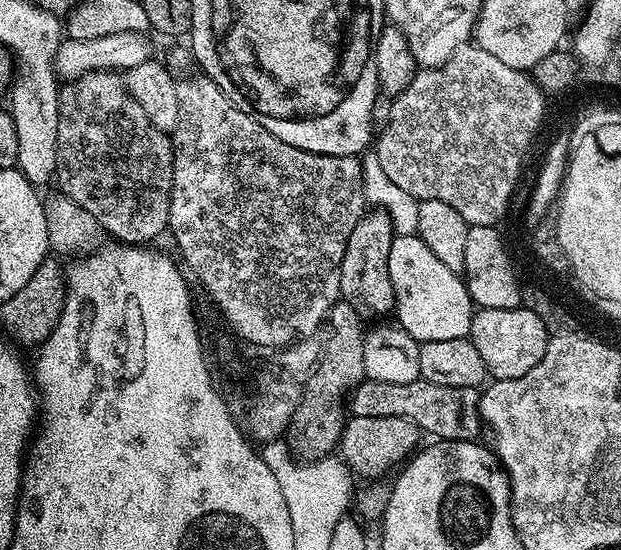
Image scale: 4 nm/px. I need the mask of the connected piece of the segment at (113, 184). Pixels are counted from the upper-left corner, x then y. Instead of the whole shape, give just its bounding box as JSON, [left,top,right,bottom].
[54,70,172,244]

